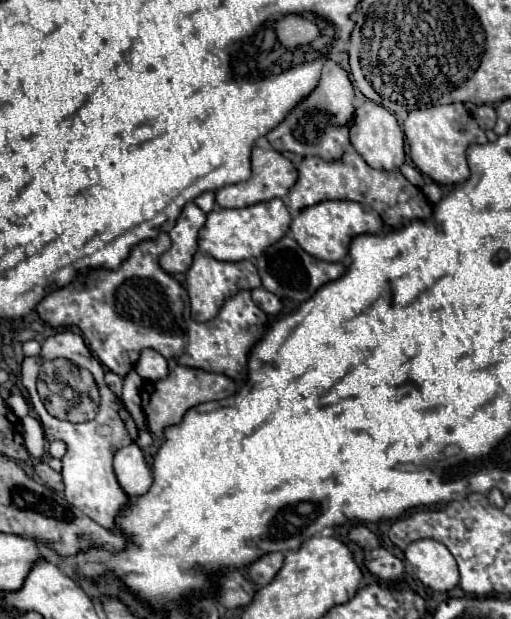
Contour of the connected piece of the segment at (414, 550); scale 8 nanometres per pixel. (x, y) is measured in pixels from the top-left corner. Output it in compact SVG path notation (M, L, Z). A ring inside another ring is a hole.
M434 539L414 541L406 549L406 561L422 585L434 591L450 591L458 585L458 567L452 553Z

